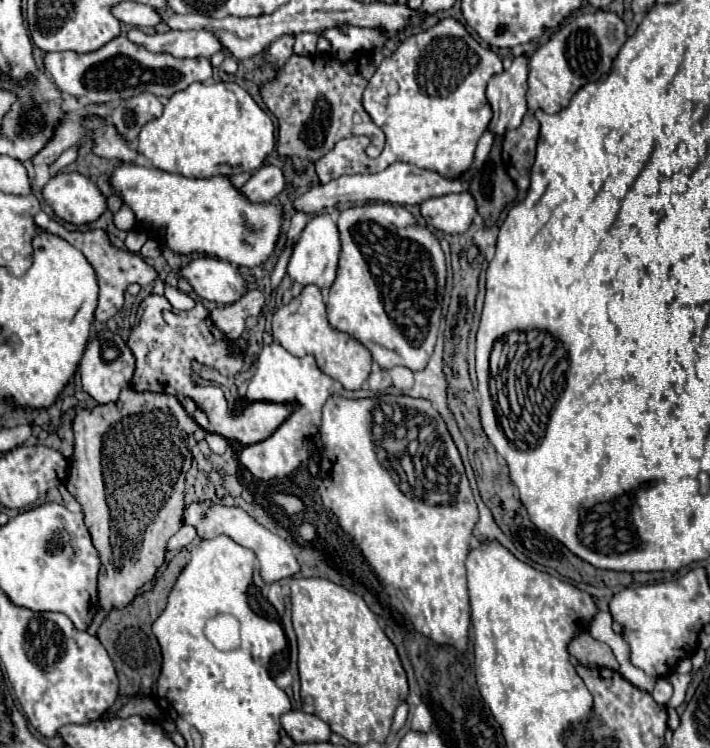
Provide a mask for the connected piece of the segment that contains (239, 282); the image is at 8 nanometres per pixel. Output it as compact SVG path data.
M197 257L181 271L189 279L193 291L203 301L213 301L219 305L229 305L239 301L245 293L245 279L229 261L215 257Z

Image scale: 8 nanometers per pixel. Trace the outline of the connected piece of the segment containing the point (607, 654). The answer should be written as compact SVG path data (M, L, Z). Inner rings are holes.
M587 631L573 637L567 651L585 667L607 667L611 671L619 671L619 663L609 645L593 639Z

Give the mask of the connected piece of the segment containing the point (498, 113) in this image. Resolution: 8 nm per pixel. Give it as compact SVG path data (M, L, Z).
M517 55L509 69L495 75L487 85L487 101L493 109L489 133L503 137L507 131L517 129L527 111L527 57Z

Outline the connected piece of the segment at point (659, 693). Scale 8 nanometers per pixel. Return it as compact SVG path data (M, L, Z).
M659 679L659 681L655 683L655 689L653 689L653 699L655 699L659 705L667 705L667 701L671 699L671 693L673 693L673 687L671 687L667 681Z

